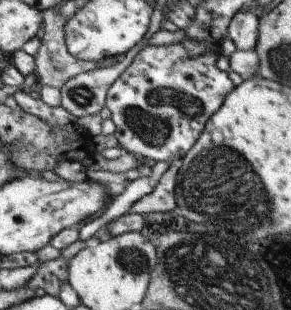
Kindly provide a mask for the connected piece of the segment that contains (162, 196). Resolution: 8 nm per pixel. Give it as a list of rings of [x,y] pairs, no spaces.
[[[177,160],[166,170],[154,190],[136,201],[130,208],[130,213],[167,213],[177,211],[177,181],[181,161]]]

